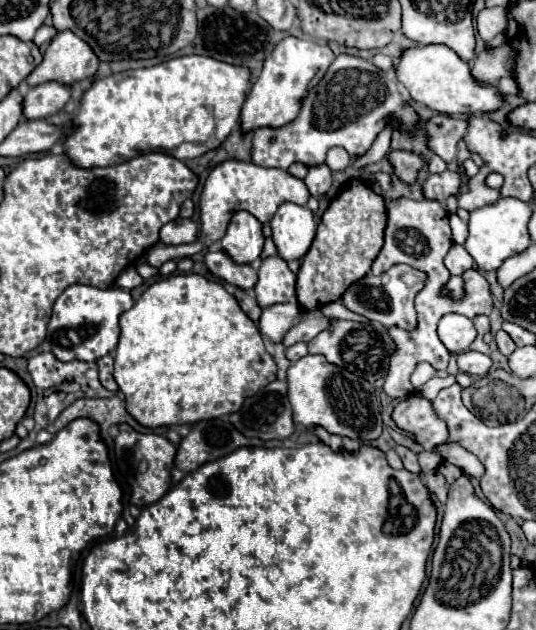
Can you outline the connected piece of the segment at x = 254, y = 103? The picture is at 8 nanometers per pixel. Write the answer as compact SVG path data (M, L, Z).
M285 37L273 49L273 53L265 59L263 71L261 71L259 79L255 81L251 93L247 95L247 101L241 111L243 131L251 131L257 127L265 127L265 125L281 127L281 125L293 121L293 117L297 117L297 113L299 113L301 99L305 97L313 77L317 75L317 83L319 83L321 77L327 73L329 65L333 63L333 59L335 59L335 55L333 55L331 47L325 43L317 43L311 39Z

